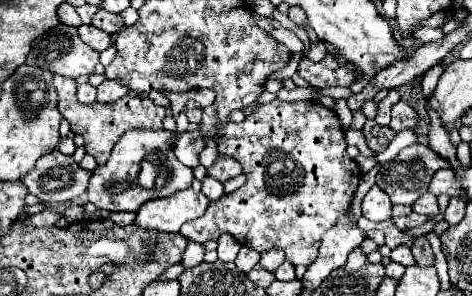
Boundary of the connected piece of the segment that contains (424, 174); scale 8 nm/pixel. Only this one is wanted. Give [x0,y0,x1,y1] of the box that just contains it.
[377,144,449,206]

